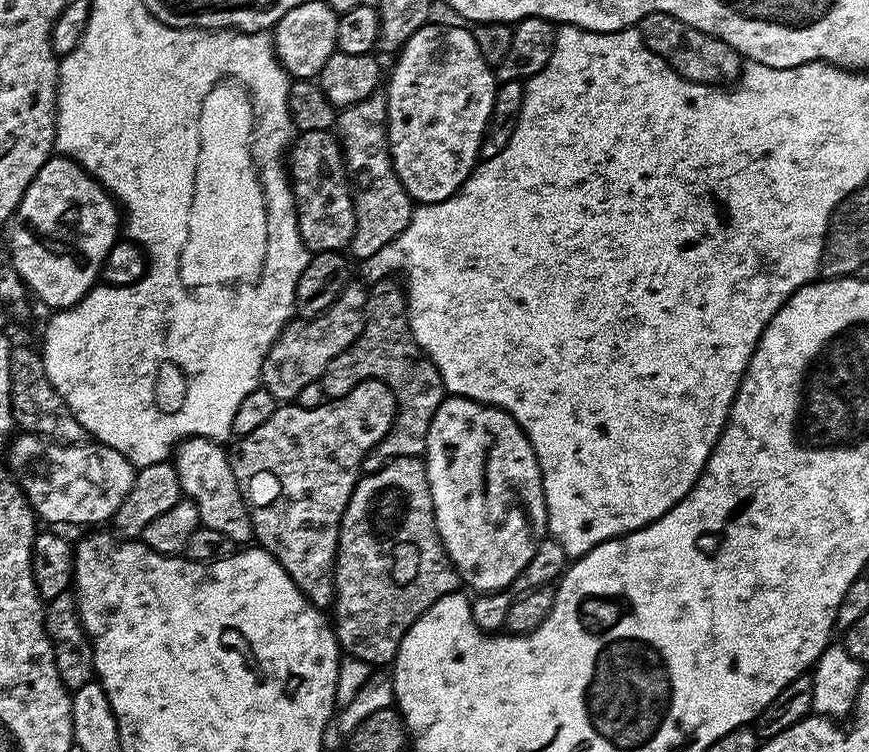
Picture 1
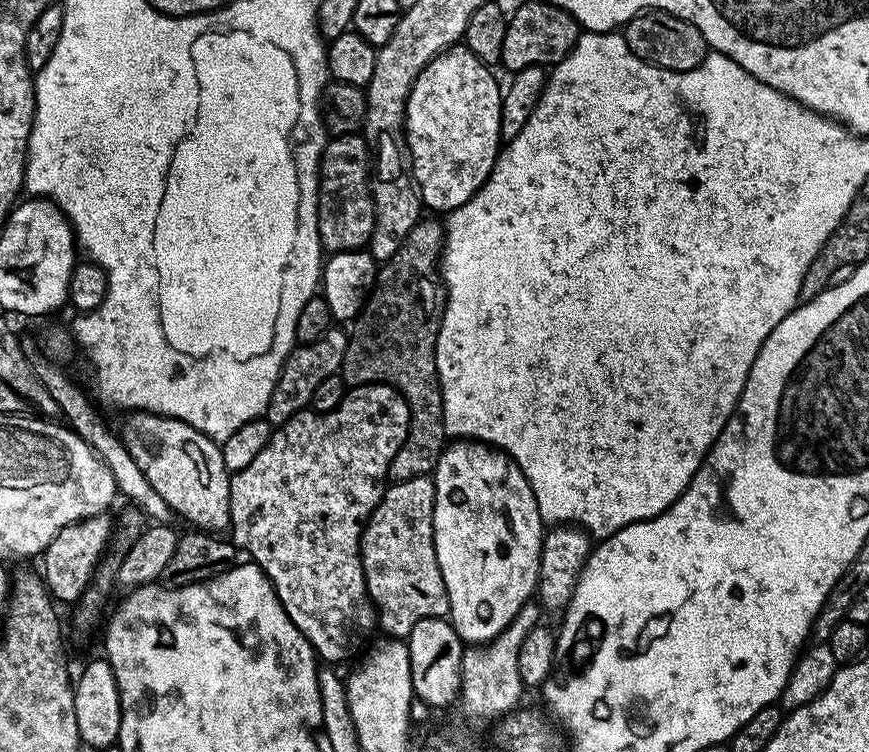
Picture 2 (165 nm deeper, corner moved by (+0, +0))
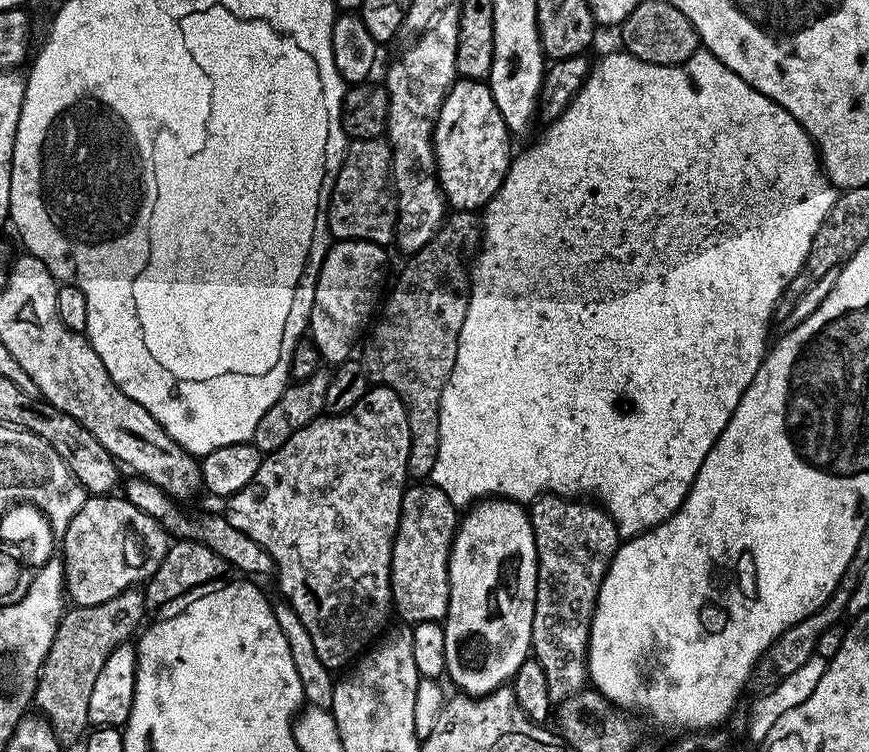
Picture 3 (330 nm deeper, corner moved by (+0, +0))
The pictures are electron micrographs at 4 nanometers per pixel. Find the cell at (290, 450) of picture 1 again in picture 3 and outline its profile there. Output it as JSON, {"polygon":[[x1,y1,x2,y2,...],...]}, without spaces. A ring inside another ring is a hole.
{"polygon":[[372,386,351,412,341,416,321,414,314,422,302,426,302,430,290,434,290,438,286,438,286,446,265,455,262,466,258,466,258,474,254,474,251,482,242,486,242,490,238,490,238,494,227,497,226,517,229,524,234,526,234,529,240,530,242,534,248,535,269,552,270,558,275,564,274,579,276,578,280,583,280,592,284,595,281,597,291,606,294,614,298,614,298,618,302,618,302,626,306,626,306,630,314,642,314,650,318,650,318,658,322,658,322,666,326,666,329,670,344,667,347,669,385,631,384,623,387,622,388,615,393,615,390,562,392,561,394,538,400,521,404,489,410,480,408,475,409,454,410,422,406,418,402,398,398,394,394,394,394,390]]}

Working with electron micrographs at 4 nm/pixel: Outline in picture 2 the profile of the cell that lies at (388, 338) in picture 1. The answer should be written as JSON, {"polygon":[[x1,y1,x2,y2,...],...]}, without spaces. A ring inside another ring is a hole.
{"polygon":[[421,218,392,257,379,265,376,285,367,293,364,309,351,325,344,355,345,385,389,384,410,402,412,423,404,445,390,462,388,480,392,482,432,476,446,447,444,399,436,365,436,339,446,299,440,275,444,226,436,220]]}

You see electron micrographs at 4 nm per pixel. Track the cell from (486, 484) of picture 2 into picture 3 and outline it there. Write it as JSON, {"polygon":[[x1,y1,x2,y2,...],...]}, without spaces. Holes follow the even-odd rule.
{"polygon":[[485,498,469,507,467,511,459,517,456,525,456,536,452,540,452,549,448,555,448,581,450,582,450,598,448,599,448,615,444,617,442,623,444,625,444,670,447,679,452,679,452,684,459,690,463,695,466,696,485,696,490,694,496,688,505,687,511,681,512,677,515,676,518,666,522,666,522,662,529,659,532,650,532,623,534,622,534,602,536,601,536,547,534,546,534,532,532,530,532,523,528,518,528,512,526,511,523,503,515,500,505,500,503,498]]}

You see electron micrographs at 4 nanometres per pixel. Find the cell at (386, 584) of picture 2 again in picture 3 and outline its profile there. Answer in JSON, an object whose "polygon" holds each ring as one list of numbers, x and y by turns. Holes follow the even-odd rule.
{"polygon":[[416,482,405,487,390,562,392,602,398,616,400,612,404,619,401,621,415,626,431,620,440,622,448,615,448,555,456,536,457,523,456,505,446,498,446,494,442,494,442,490,438,490,436,484]]}

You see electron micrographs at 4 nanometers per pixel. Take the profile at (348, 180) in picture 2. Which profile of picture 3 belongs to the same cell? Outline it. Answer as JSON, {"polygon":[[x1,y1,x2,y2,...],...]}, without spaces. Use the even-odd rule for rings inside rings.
{"polygon":[[387,139,354,140,344,151,344,161,336,175,328,199,328,234,333,241,361,240,388,246,396,239,396,193,392,191,392,147]]}

